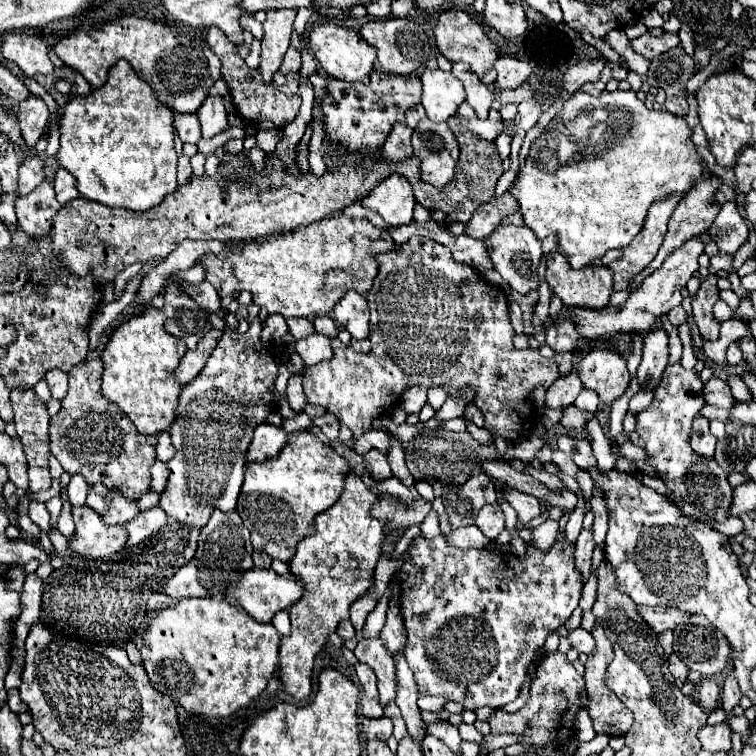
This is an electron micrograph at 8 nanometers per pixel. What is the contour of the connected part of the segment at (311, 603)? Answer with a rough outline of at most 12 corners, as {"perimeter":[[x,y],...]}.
{"perimeter":[[350,470],[290,570],[304,580],[280,642],[288,694],[314,658],[374,586],[386,524]]}

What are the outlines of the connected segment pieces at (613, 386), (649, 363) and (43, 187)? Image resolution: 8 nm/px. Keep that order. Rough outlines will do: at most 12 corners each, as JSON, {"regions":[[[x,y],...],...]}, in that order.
{"regions":[[[606,348],[578,366],[582,384],[604,404],[630,384],[626,362]],[[668,332],[644,336],[640,386],[654,390],[668,364]],[[50,182],[15,202],[17,223],[32,238],[50,234],[60,202]]]}

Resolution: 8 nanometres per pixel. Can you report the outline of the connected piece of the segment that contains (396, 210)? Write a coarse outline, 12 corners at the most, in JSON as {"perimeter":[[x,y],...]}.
{"perimeter":[[402,174],[380,180],[360,204],[388,226],[412,222],[416,198]]}

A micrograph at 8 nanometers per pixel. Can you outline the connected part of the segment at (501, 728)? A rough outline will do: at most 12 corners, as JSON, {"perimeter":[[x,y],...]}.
{"perimeter":[[550,652],[518,712],[494,710],[492,734],[530,746],[574,740],[584,678]]}

